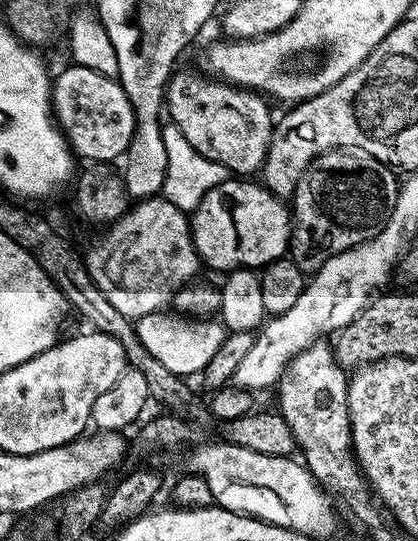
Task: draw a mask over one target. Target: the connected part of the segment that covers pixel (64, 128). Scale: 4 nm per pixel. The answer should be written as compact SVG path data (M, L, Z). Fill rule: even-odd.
M70 64L61 74L56 74L52 82L53 87L53 116L61 132L69 140L69 148L78 158L86 157L86 162L113 163L117 157L124 158L127 147L131 143L131 135L135 131L137 117L133 113L133 107L127 95L123 91L120 81L116 77L99 75L99 71L91 71L82 65Z

